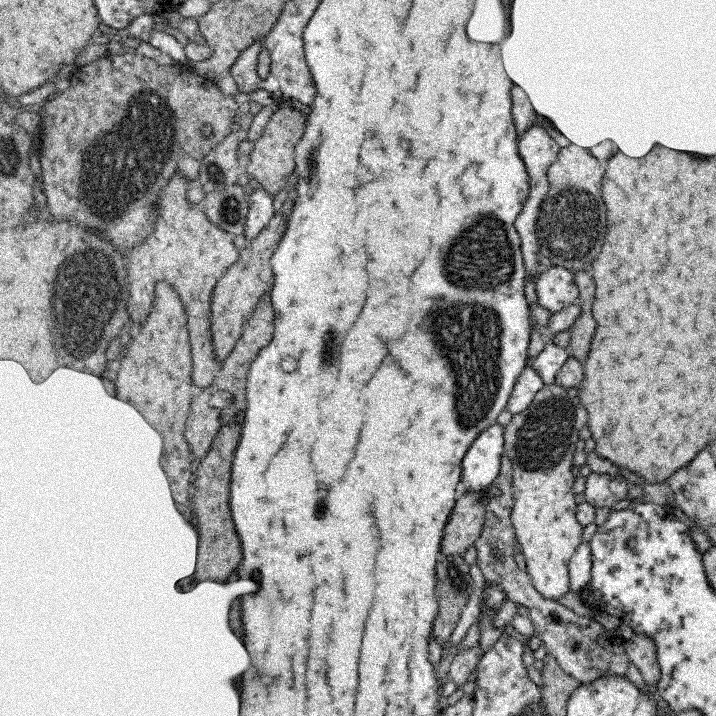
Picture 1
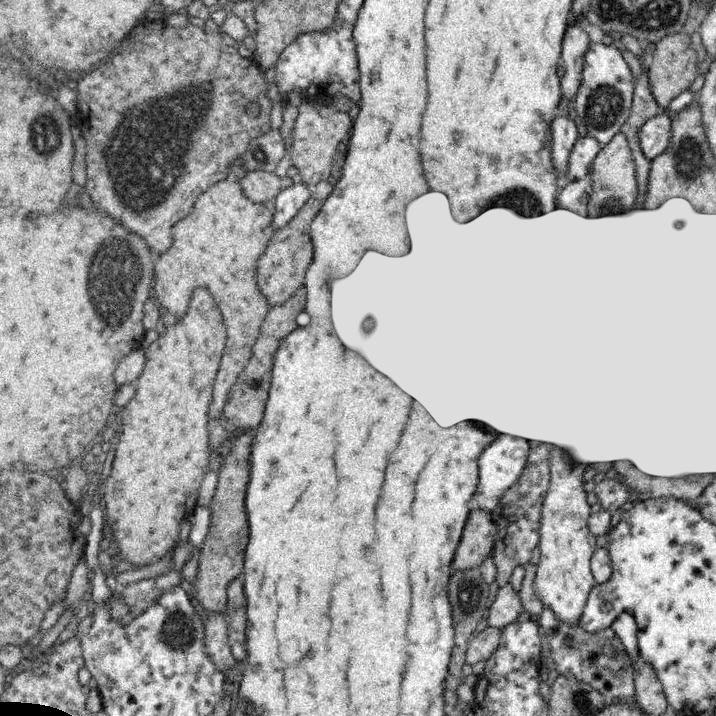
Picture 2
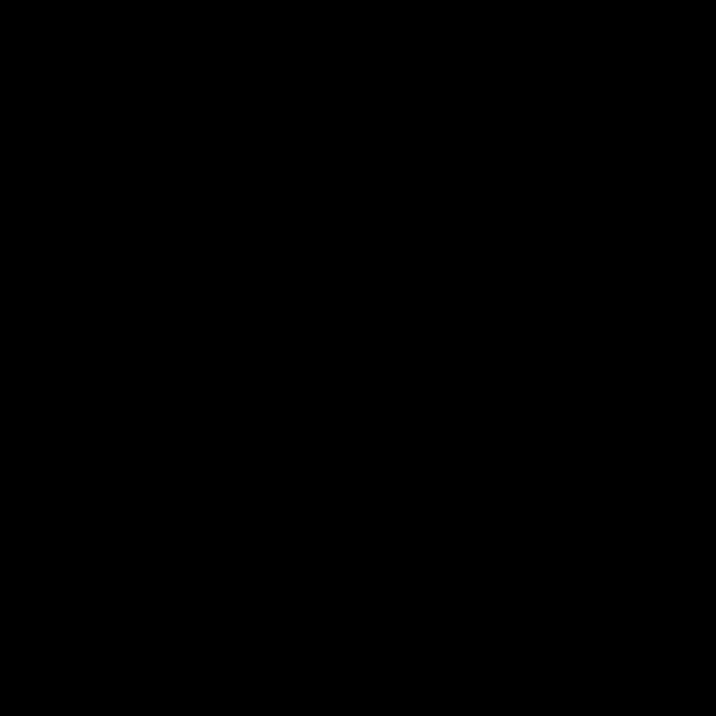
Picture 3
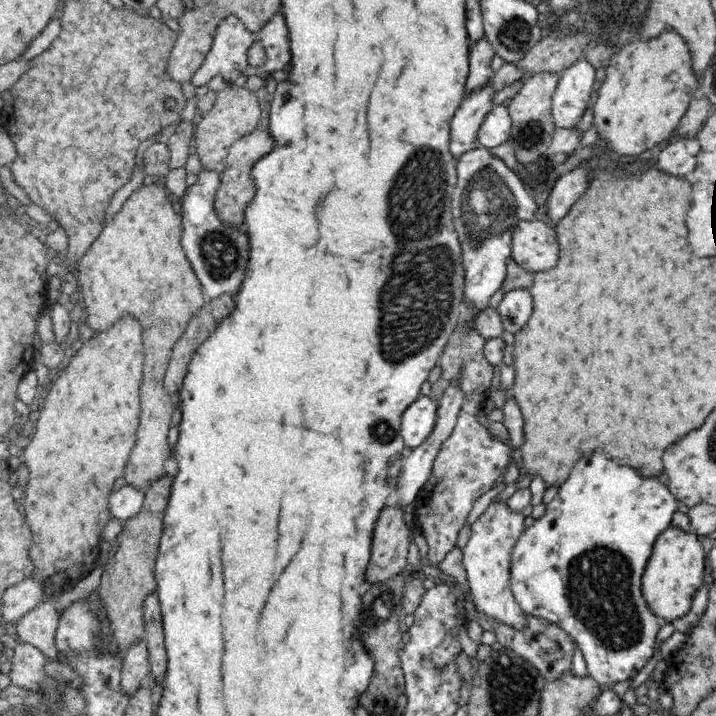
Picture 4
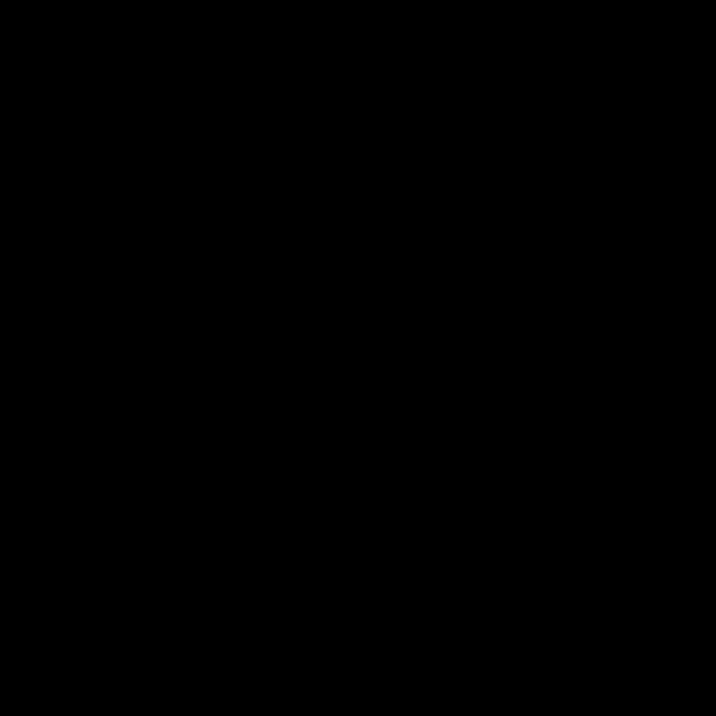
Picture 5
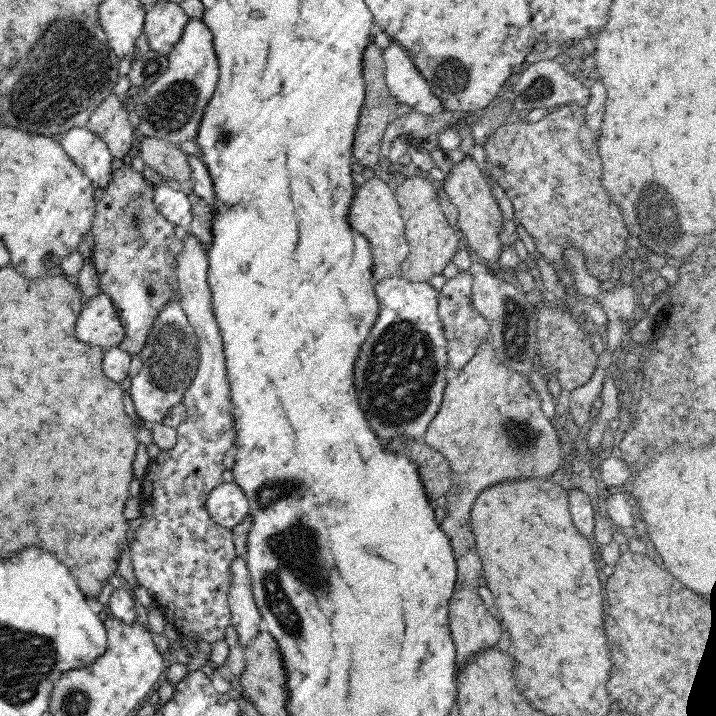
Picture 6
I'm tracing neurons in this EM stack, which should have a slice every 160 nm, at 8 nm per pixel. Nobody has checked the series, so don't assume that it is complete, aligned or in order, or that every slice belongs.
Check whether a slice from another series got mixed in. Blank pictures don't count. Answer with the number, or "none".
none

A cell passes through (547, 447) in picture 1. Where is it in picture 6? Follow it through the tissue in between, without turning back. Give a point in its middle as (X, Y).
(85, 701)

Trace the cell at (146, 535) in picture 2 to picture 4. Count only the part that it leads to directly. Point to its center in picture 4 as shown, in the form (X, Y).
(93, 416)

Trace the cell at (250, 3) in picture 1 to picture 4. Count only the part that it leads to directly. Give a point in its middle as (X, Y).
(255, 0)

